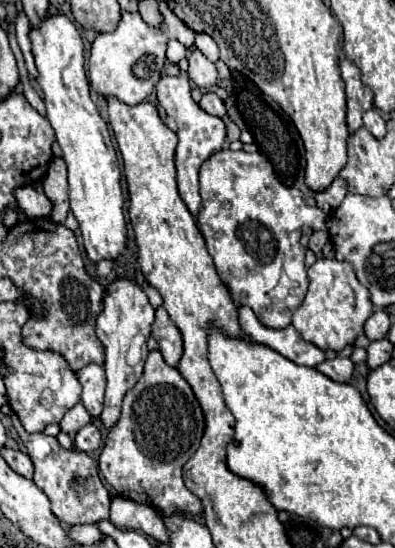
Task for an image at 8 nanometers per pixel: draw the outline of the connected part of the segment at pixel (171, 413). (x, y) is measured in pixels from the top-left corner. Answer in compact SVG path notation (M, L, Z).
M150 351L138 383L124 395L120 419L108 431L104 449L98 459L100 471L104 475L104 479L124 499L146 503L150 507L160 509L164 515L172 515L178 511L198 515L198 513L202 513L202 503L196 495L192 495L186 489L184 479L182 479L182 465L198 449L202 433L204 433L204 415L202 415L202 409L200 409L190 385L186 383L186 379L180 375L180 371L176 367L170 367L164 361L160 351Z

